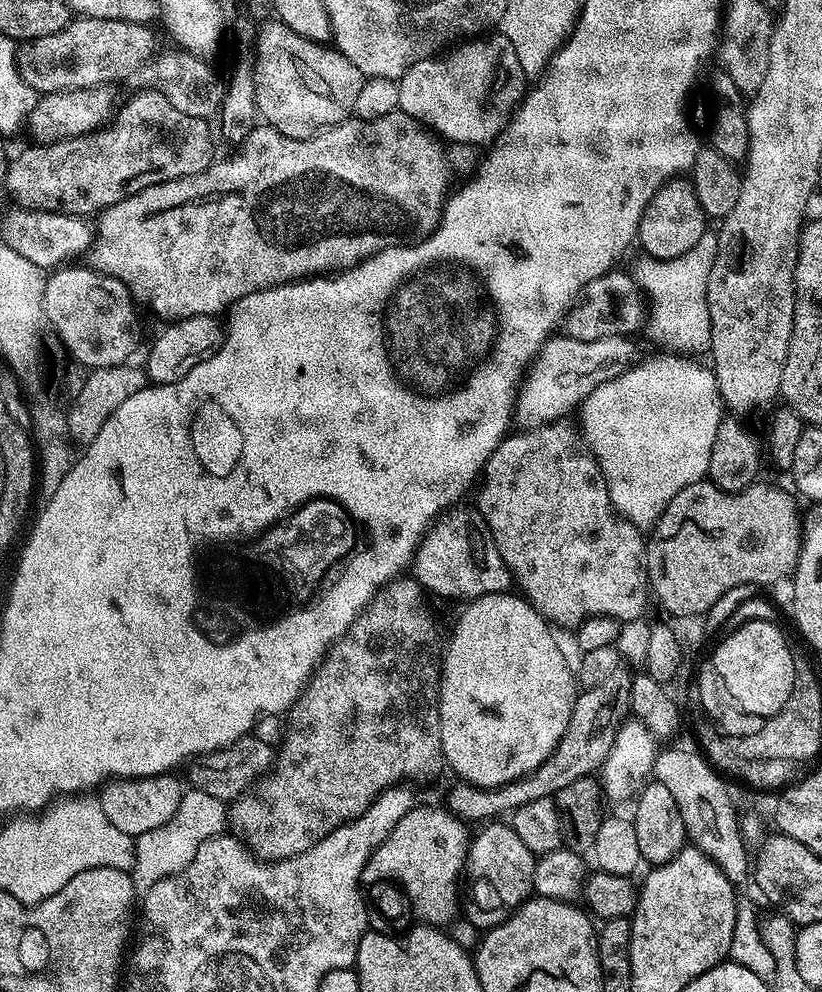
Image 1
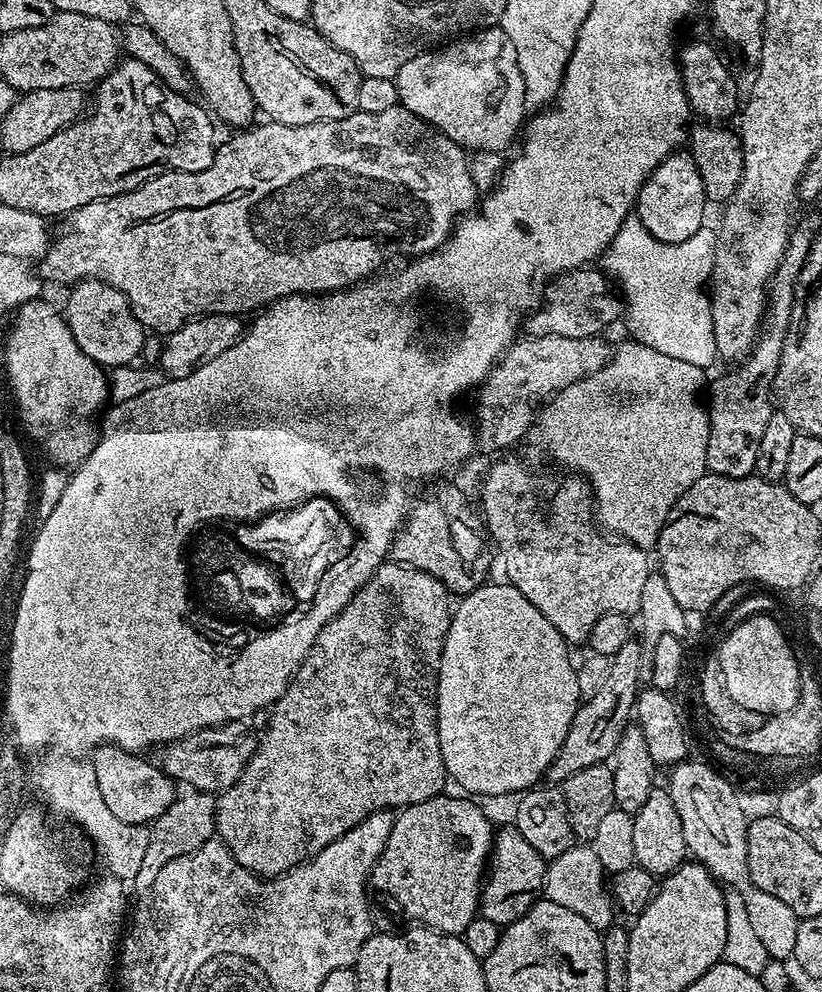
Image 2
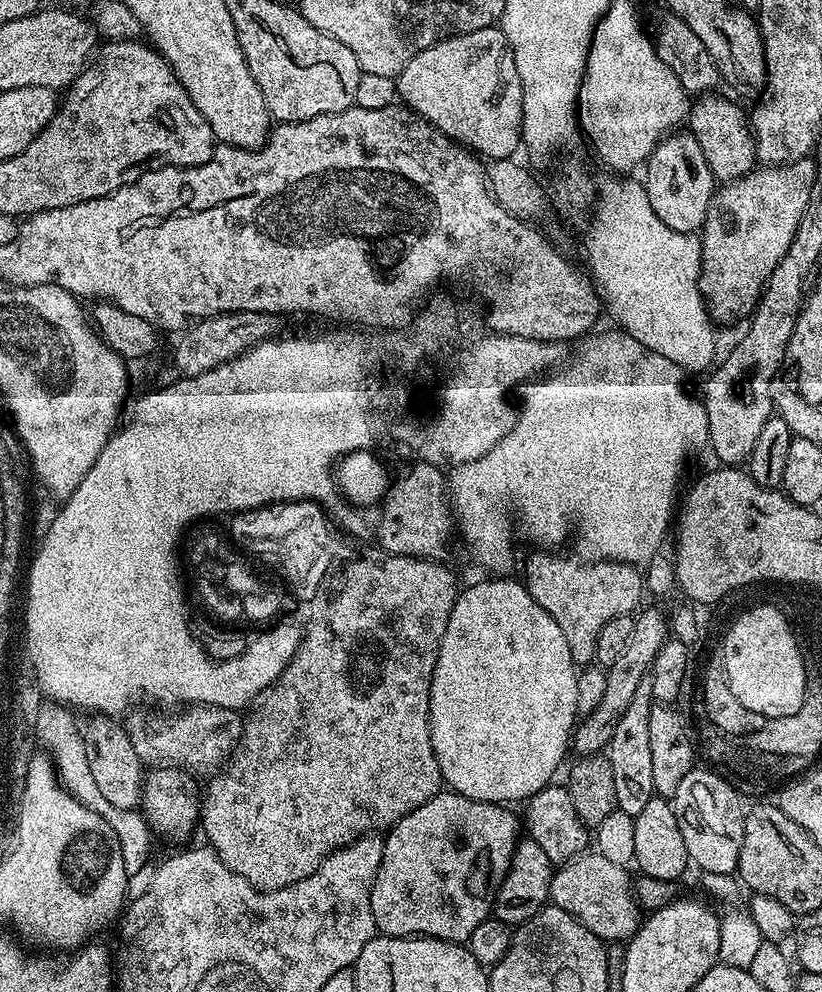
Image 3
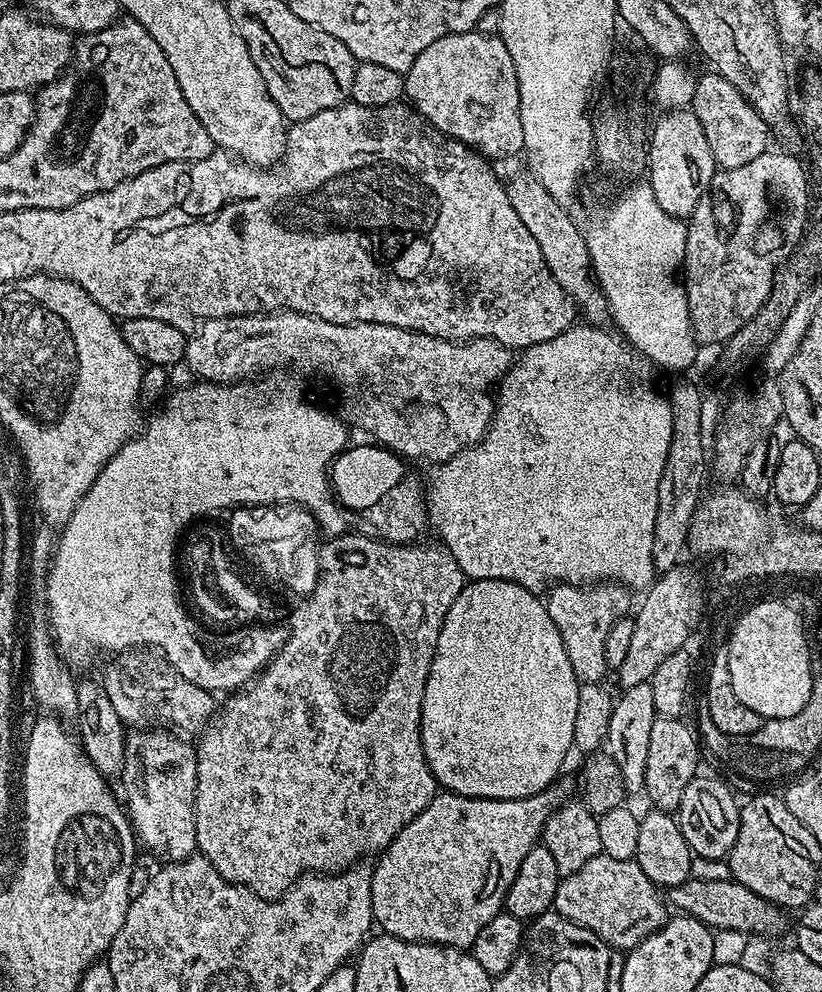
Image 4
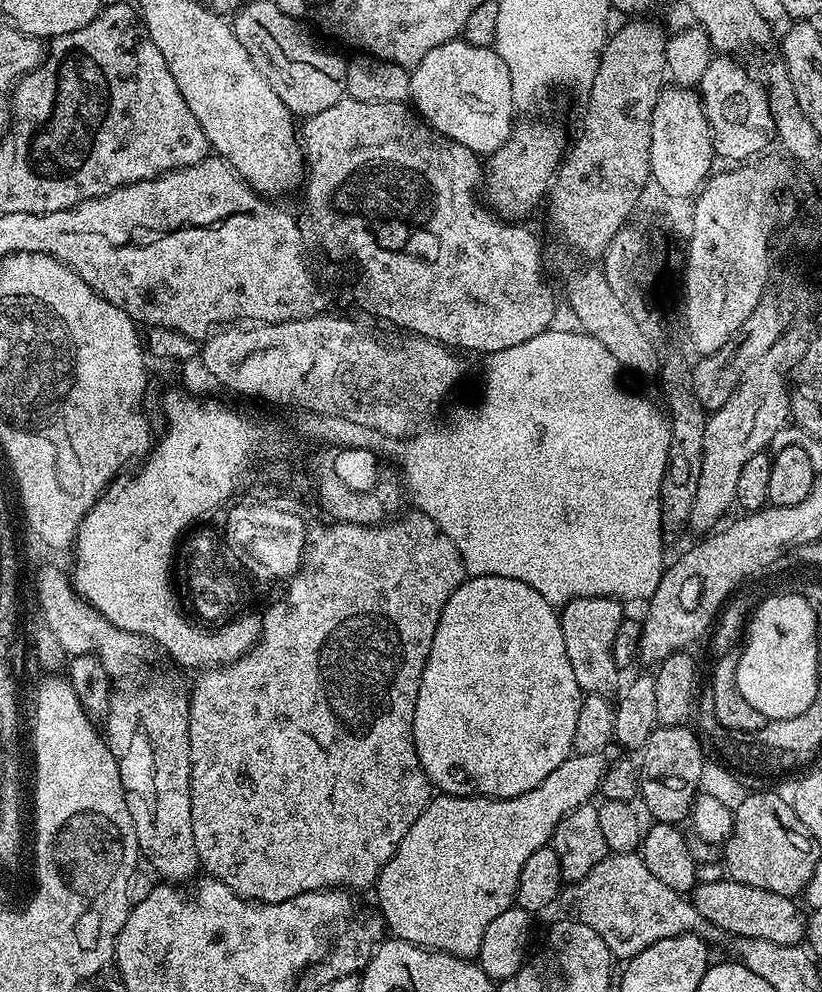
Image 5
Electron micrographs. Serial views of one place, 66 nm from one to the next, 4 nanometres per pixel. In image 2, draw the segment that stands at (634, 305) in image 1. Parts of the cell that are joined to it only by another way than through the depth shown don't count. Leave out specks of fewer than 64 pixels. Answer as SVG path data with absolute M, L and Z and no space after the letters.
M585 266L571 272L561 272L555 277L547 285L546 303L527 317L527 335L558 334L562 338L590 338L601 335L605 331L603 328L608 328L616 319L621 319L621 297L614 291L609 277L603 271L595 272L594 269L595 267Z

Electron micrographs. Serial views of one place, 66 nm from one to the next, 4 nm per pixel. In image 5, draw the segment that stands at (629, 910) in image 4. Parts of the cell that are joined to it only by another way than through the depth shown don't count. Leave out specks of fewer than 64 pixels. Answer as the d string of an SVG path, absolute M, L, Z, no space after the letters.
M636 852L610 854L586 878L568 884L562 892L562 904L568 907L567 915L582 922L606 942L613 957L637 956L646 946L654 946L662 938L674 938L687 932L712 942L718 929L698 914L687 895L670 890L650 874L643 855Z

